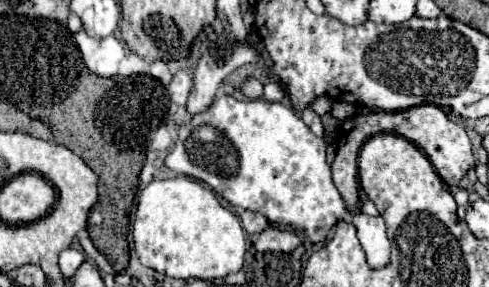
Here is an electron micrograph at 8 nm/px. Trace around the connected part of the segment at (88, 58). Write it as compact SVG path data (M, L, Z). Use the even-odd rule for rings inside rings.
M83 29L75 33L75 41L91 73L103 77L117 75L119 61L125 55L121 41L117 41L113 35L105 39L93 39Z

